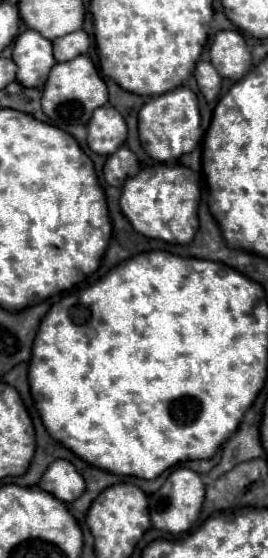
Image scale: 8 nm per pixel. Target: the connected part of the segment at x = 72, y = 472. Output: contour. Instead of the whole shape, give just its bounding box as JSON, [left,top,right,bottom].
[39,460,85,504]

